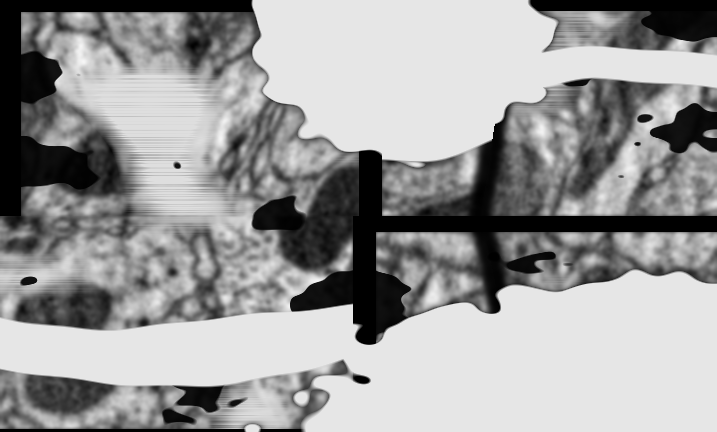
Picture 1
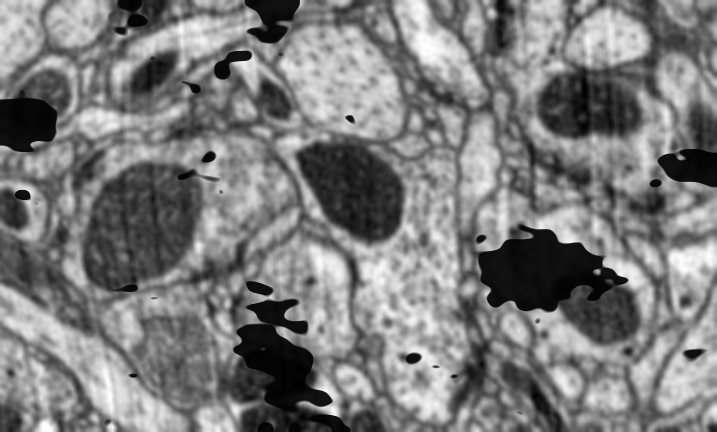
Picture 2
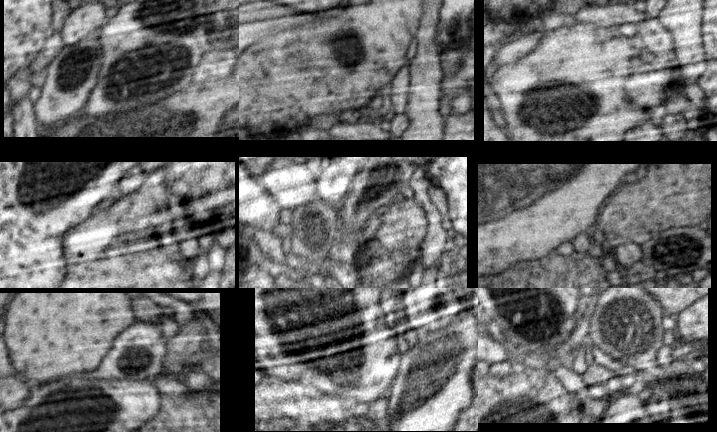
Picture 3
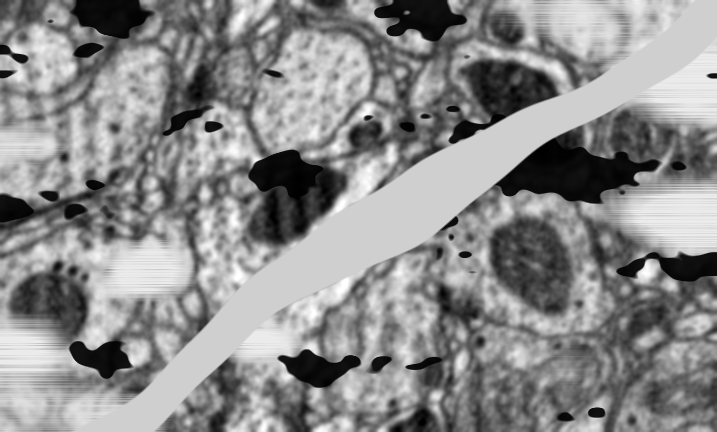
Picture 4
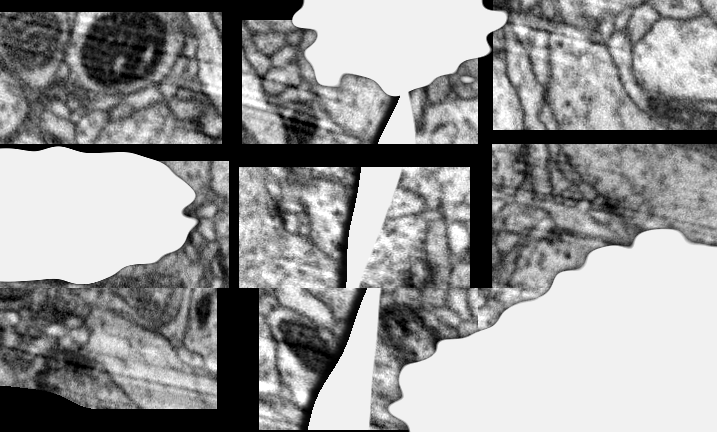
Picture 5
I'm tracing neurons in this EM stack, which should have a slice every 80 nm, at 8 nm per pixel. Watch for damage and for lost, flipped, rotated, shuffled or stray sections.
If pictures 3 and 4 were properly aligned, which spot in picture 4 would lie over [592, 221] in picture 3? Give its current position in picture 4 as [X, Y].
[608, 431]

